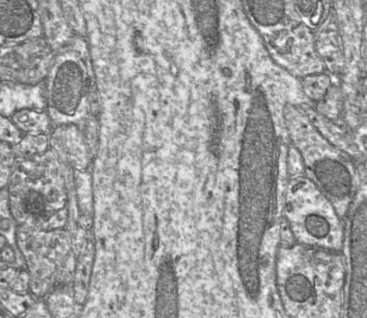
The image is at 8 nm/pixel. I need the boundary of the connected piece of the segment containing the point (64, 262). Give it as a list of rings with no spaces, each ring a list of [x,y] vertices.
[[[19,225],[16,230],[16,243],[25,258],[26,271],[30,275],[28,293],[37,299],[45,299],[56,288],[71,286],[77,257],[72,251],[70,236],[65,229],[43,231]]]

